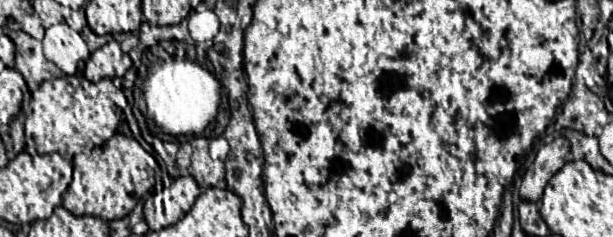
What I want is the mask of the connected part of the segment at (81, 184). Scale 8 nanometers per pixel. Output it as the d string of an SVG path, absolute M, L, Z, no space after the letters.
M115 133L113 139L95 147L89 155L81 153L73 159L73 181L63 195L63 207L73 215L93 215L103 221L123 219L133 211L137 201L155 185L157 161L133 137Z

